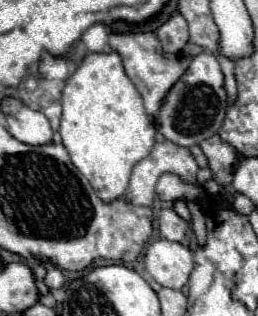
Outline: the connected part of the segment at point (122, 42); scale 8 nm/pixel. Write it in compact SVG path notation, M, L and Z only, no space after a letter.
M110 32L108 40L110 40L110 48L116 50L122 56L126 74L130 76L130 80L136 84L138 92L144 98L146 112L150 116L156 116L162 98L168 94L172 84L176 80L180 80L182 72L186 70L186 64L190 64L190 62L188 60L174 60L174 56L168 56L162 50L162 46L160 46L160 42L158 42L154 32L122 32L122 34Z

